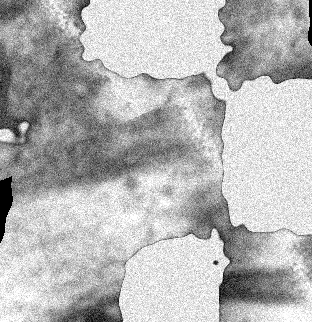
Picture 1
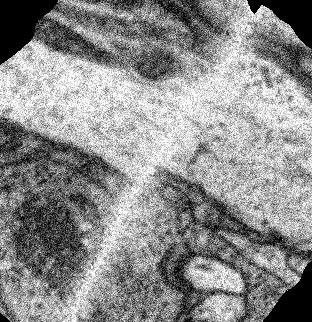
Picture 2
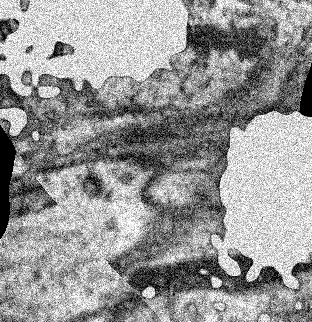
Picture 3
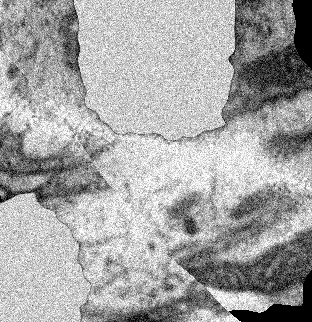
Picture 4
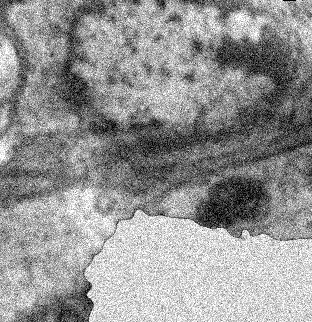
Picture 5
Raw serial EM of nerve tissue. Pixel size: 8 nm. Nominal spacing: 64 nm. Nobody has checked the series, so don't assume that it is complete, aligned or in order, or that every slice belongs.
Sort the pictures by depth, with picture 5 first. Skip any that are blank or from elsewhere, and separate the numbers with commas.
5, 3, 1, 4, 2

